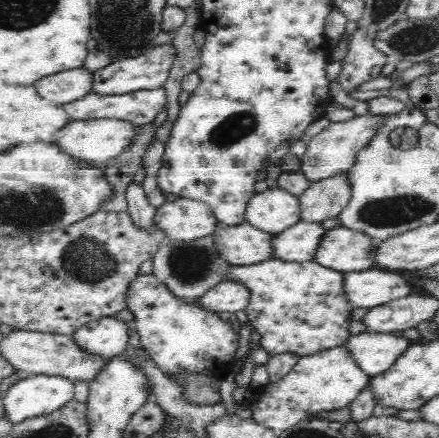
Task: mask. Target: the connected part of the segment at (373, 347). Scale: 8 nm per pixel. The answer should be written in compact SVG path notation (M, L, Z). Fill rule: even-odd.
M366 330L351 336L346 345L363 370L373 377L391 369L412 344L412 340L392 332Z

